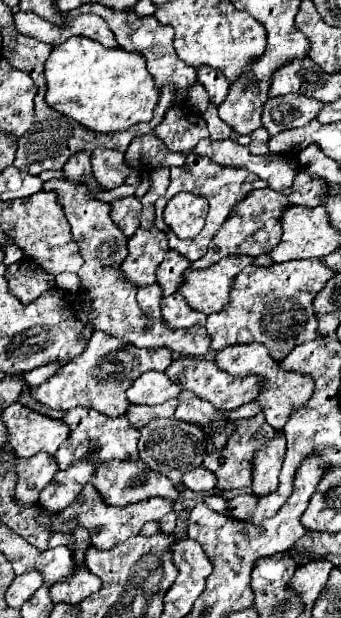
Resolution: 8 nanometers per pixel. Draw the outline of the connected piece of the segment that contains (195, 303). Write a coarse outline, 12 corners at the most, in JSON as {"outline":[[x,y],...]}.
{"outline":[[251,257],[187,269],[177,293],[207,315],[229,301],[233,277]]}

